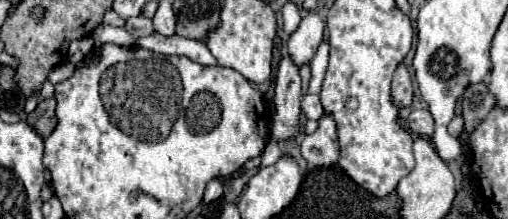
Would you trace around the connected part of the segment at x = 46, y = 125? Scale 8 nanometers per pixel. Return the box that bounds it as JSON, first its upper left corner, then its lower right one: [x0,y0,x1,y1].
[27,99,55,137]

